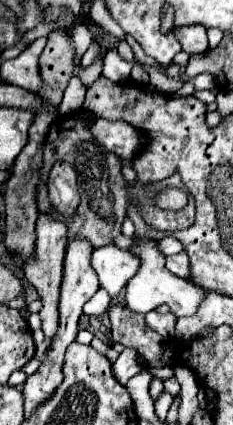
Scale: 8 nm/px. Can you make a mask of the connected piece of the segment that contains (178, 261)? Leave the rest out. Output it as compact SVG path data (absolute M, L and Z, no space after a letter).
M182 251L178 255L172 255L172 257L166 257L166 267L174 275L178 275L178 277L182 277L186 281L192 281L190 279L190 265L188 265L188 253L186 251Z

